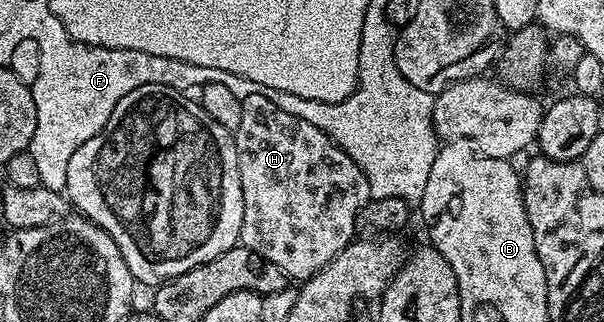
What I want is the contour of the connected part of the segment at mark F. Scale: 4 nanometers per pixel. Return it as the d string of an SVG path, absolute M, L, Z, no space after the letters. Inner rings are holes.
M46 23L46 27L34 31L33 42L38 50L38 76L32 84L36 101L36 133L29 153L36 159L41 186L65 192L72 153L76 153L84 141L92 141L92 137L108 125L116 101L132 93L132 89L140 89L140 85L157 84L154 55L136 49L87 47L85 43L75 43L56 23Z

